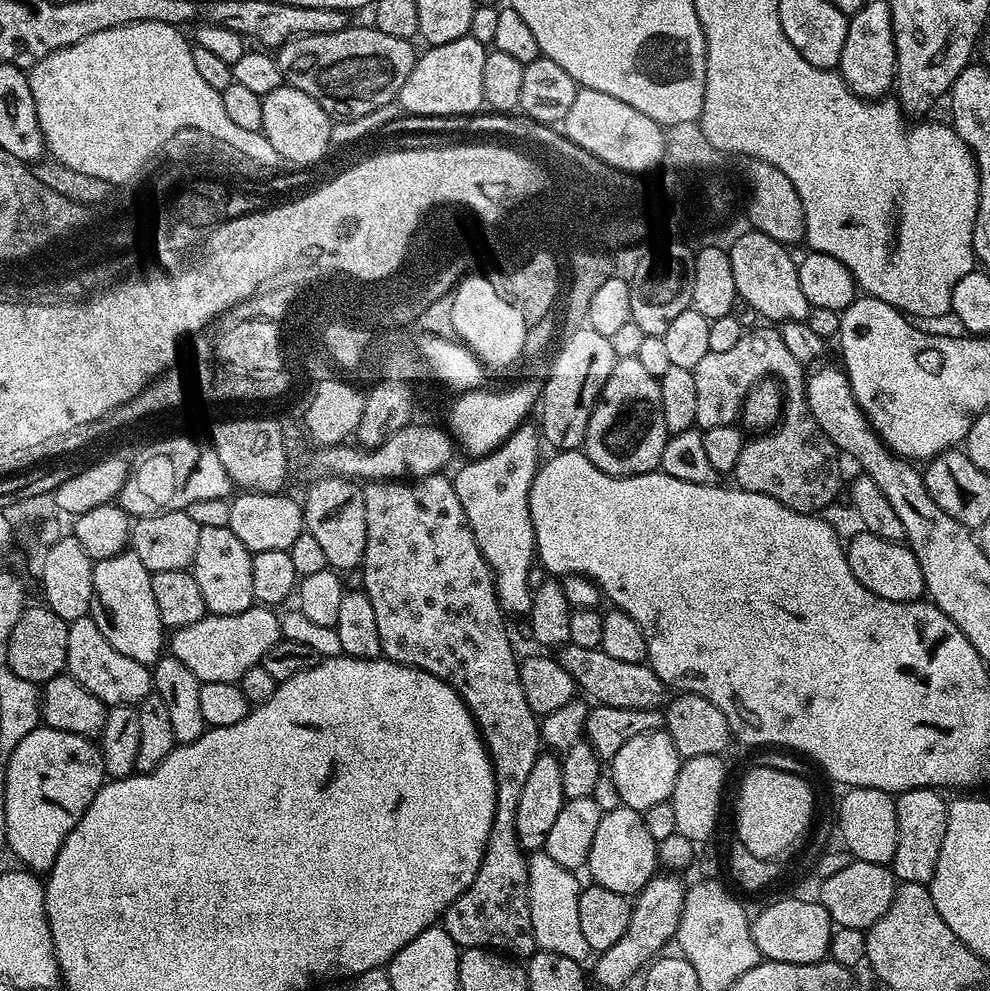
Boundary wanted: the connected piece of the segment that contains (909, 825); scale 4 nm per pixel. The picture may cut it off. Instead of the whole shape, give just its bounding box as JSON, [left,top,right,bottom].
[890,788,949,885]

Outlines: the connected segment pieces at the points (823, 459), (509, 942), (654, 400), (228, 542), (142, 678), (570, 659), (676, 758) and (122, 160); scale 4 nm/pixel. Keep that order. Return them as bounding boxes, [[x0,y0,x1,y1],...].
[[698,327,840,514],[362,474,542,954],[582,358,669,476],[190,526,254,615],[67,615,154,706],[559,642,666,708],[610,731,681,814],[28,22,210,181]]

